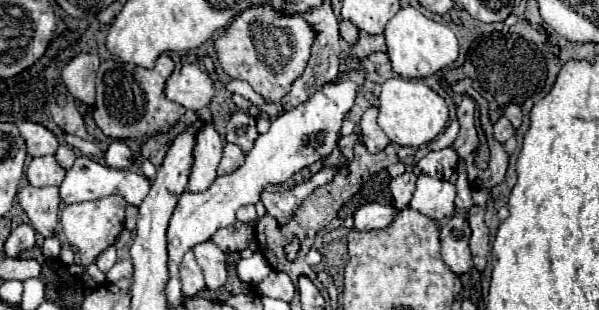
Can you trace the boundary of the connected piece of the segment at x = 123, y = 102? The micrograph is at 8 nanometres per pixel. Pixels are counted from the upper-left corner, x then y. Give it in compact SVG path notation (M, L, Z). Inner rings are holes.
M162 54L156 60L152 70L130 66L118 60L106 60L100 64L96 78L96 104L94 104L94 120L100 130L110 138L132 138L142 140L156 132L166 132L180 116L184 116L184 108L164 94L166 78L172 74L174 62L168 54Z

